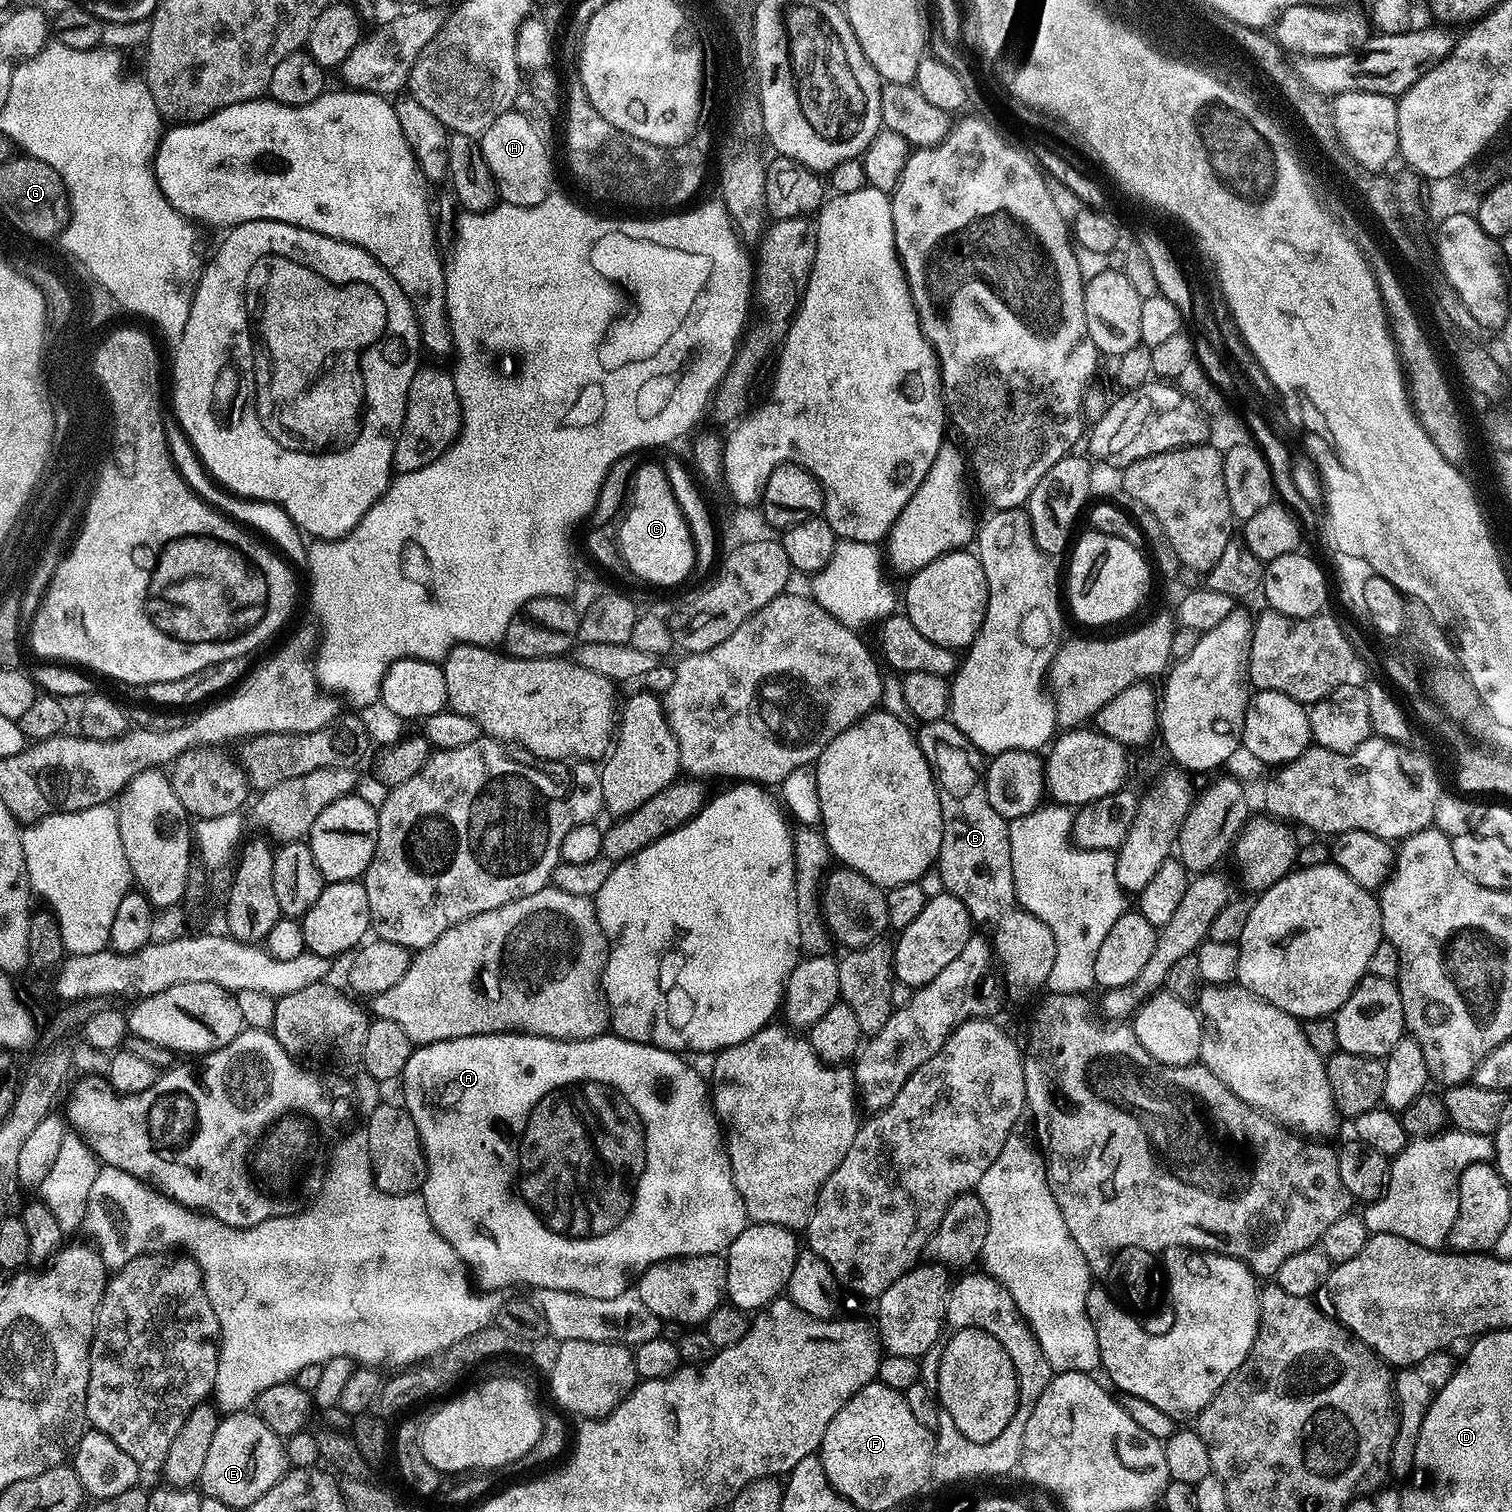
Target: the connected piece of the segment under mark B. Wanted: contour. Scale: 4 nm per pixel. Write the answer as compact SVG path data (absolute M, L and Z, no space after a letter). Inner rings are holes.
M951 719L935 720L929 724L920 724L918 731L915 733L916 741L920 744L922 754L926 758L926 762L930 766L933 778L936 779L936 793L938 794L938 802L942 810L942 847L940 847L940 859L938 861L938 871L940 873L940 882L943 891L949 892L954 898L958 898L958 902L962 902L962 906L966 906L966 910L972 916L973 921L977 925L980 924L996 924L996 940L994 939L994 948L998 953L998 958L1004 962L1002 964L1002 976L1009 985L1012 984L1016 988L1041 988L1043 989L1050 978L1050 970L1054 970L1054 954L1056 953L1056 943L1054 942L1054 934L1050 934L1050 926L1046 926L1046 922L1042 922L1034 914L1030 914L1025 908L1017 906L1016 891L1014 890L1014 874L1012 873L1012 863L1010 862L1010 830L1008 829L1008 821L990 806L990 799L987 798L987 782L985 780L986 756L985 753L979 752L974 746L974 742L970 742L970 738L966 738L966 734L962 734L962 730L958 730L958 726L952 723Z

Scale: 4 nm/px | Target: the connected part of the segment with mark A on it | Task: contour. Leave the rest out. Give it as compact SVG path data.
M495 1032L485 1036L454 1038L446 1042L422 1044L413 1051L410 1062L406 1062L404 1067L402 1077L404 1099L402 1099L402 1104L408 1109L410 1118L414 1120L414 1126L417 1127L424 1151L425 1178L422 1185L422 1199L426 1206L426 1214L430 1218L434 1230L438 1230L438 1234L442 1234L442 1238L446 1238L446 1242L450 1242L450 1246L454 1246L458 1258L462 1258L465 1268L474 1277L475 1283L479 1287L480 1284L484 1288L508 1288L511 1284L529 1284L530 1287L536 1288L535 1290L549 1288L550 1290L577 1292L586 1298L618 1298L618 1294L629 1291L633 1287L634 1281L651 1264L656 1264L659 1260L669 1260L675 1256L697 1256L711 1252L720 1254L731 1246L734 1238L738 1238L738 1234L742 1234L742 1230L748 1227L750 1221L746 1206L734 1186L732 1167L726 1147L726 1136L722 1131L720 1121L716 1119L716 1109L712 1107L710 1088L705 1077L703 1080L684 1060L687 1059L683 1055L667 1052L665 1048L655 1048L652 1044L630 1042L615 1034L605 1034L589 1040L551 1040L545 1036L526 1036L522 1032Z

